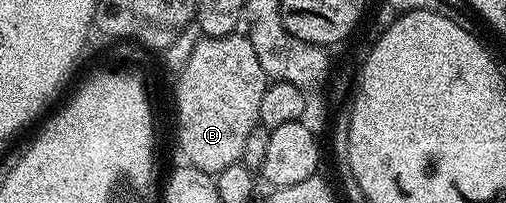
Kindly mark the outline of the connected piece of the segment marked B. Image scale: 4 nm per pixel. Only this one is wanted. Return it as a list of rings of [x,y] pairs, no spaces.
[[[202,36],[201,41],[195,43],[195,51],[191,51],[191,59],[187,59],[180,73],[176,74],[175,81],[177,94],[173,101],[177,104],[177,145],[185,156],[184,160],[194,169],[210,175],[222,173],[227,167],[238,164],[247,135],[251,135],[259,123],[259,103],[263,100],[267,84],[265,72],[263,67],[259,67],[255,47],[251,47],[248,36]]]

